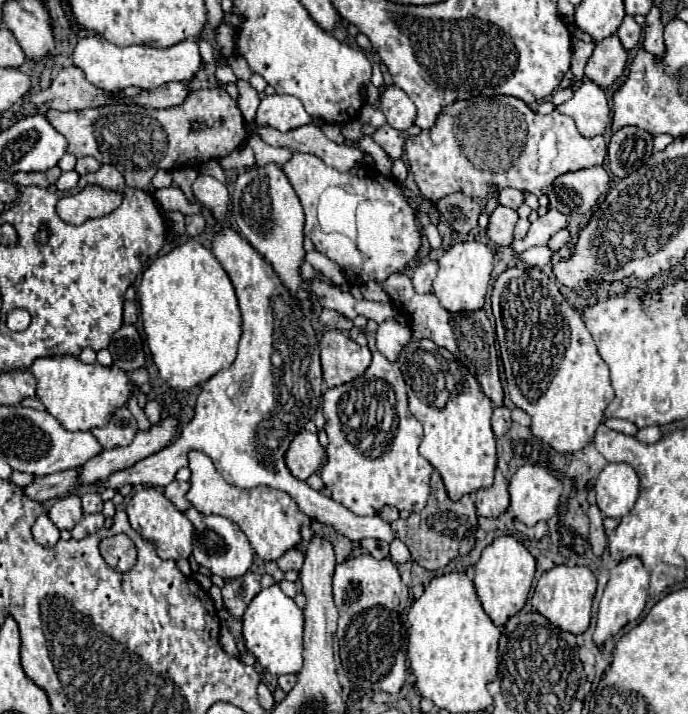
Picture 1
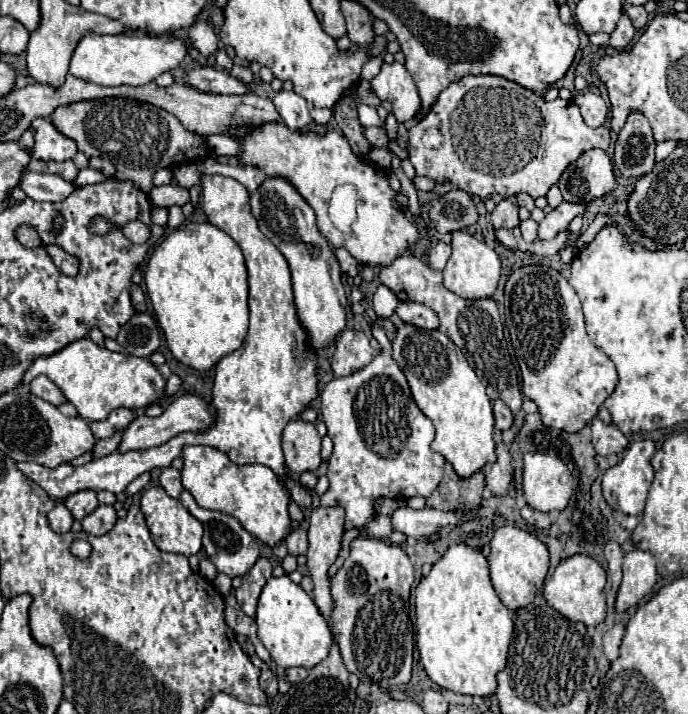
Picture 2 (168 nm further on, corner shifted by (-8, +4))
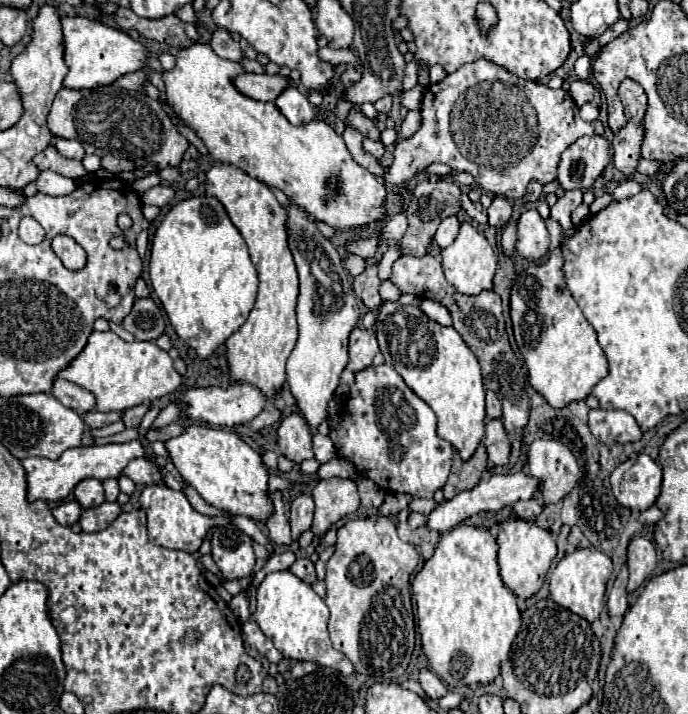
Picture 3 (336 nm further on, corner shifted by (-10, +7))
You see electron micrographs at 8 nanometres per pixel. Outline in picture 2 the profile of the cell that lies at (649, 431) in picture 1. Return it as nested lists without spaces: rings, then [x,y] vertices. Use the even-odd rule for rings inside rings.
[[[644,439],[644,441],[634,441],[628,451],[626,451],[626,457],[610,467],[606,473],[604,473],[604,481],[602,481],[602,489],[604,489],[604,499],[606,503],[614,509],[614,511],[622,511],[626,515],[640,515],[644,511],[644,505],[646,505],[646,495],[648,495],[648,489],[652,485],[652,479],[654,479],[654,469],[650,465],[650,459],[654,455],[654,441],[650,439]]]

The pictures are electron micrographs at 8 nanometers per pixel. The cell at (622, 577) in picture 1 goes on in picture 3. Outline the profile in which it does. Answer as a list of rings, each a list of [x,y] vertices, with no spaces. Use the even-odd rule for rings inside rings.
[[[634,538],[628,546],[628,570],[630,570],[630,582],[628,592],[638,590],[646,578],[654,572],[658,560],[656,560],[656,548],[646,538]]]

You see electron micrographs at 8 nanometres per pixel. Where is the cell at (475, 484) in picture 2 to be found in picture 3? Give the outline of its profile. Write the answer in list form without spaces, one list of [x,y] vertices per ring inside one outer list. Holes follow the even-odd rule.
[[[480,446],[476,450],[476,454],[468,462],[462,462],[460,458],[456,458],[454,464],[452,464],[450,478],[444,484],[444,488],[442,488],[444,498],[450,500],[458,492],[462,492],[462,490],[472,490],[480,482],[482,472],[486,470],[486,466],[488,466],[488,462],[486,462],[486,450],[484,450],[484,446]]]

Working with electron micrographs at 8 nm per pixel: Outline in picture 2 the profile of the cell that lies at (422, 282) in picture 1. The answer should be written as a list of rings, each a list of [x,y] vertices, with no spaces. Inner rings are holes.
[[[438,241],[432,251],[430,251],[430,267],[434,269],[444,269],[448,257],[450,257],[450,243],[444,243],[444,241]]]

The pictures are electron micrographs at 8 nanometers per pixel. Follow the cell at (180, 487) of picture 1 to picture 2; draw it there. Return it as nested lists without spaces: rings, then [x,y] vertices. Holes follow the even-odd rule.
[[[166,467],[162,469],[160,477],[158,477],[158,483],[160,487],[170,495],[170,497],[180,497],[182,493],[182,483],[180,483],[180,469],[172,469],[172,467]]]

